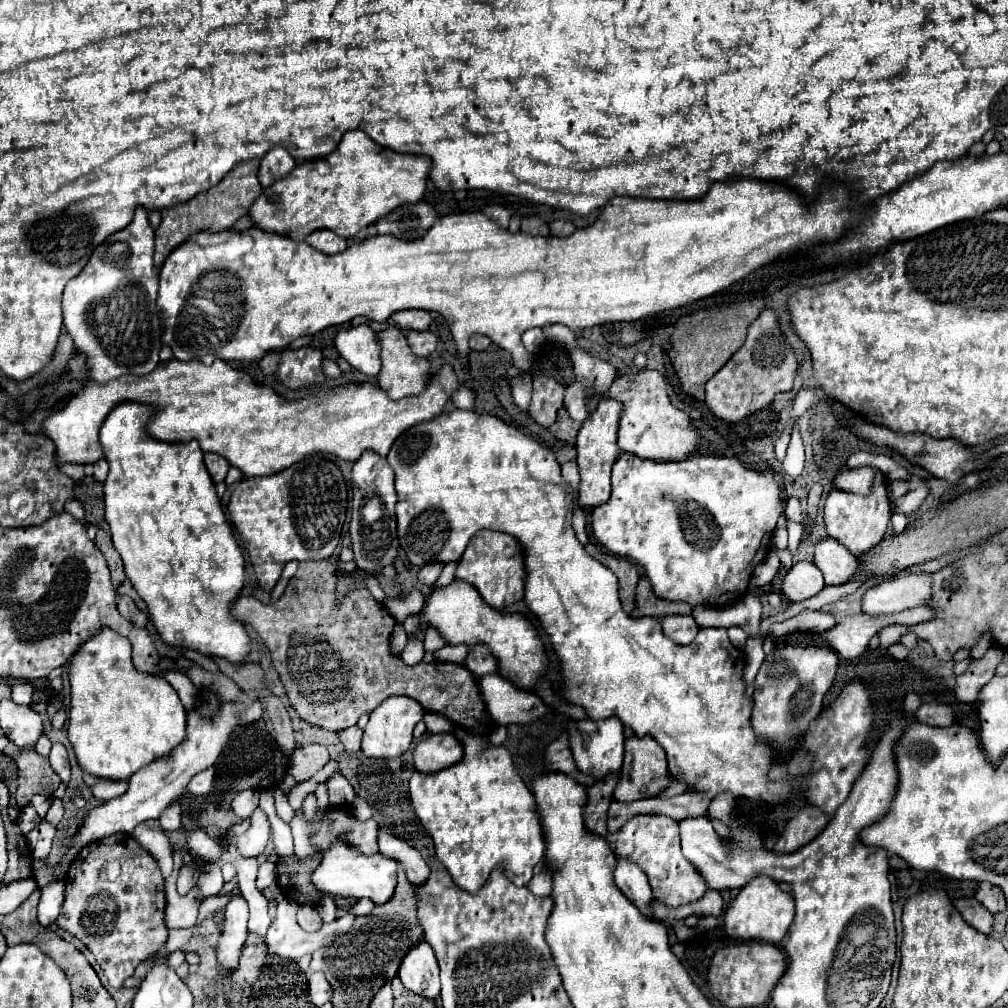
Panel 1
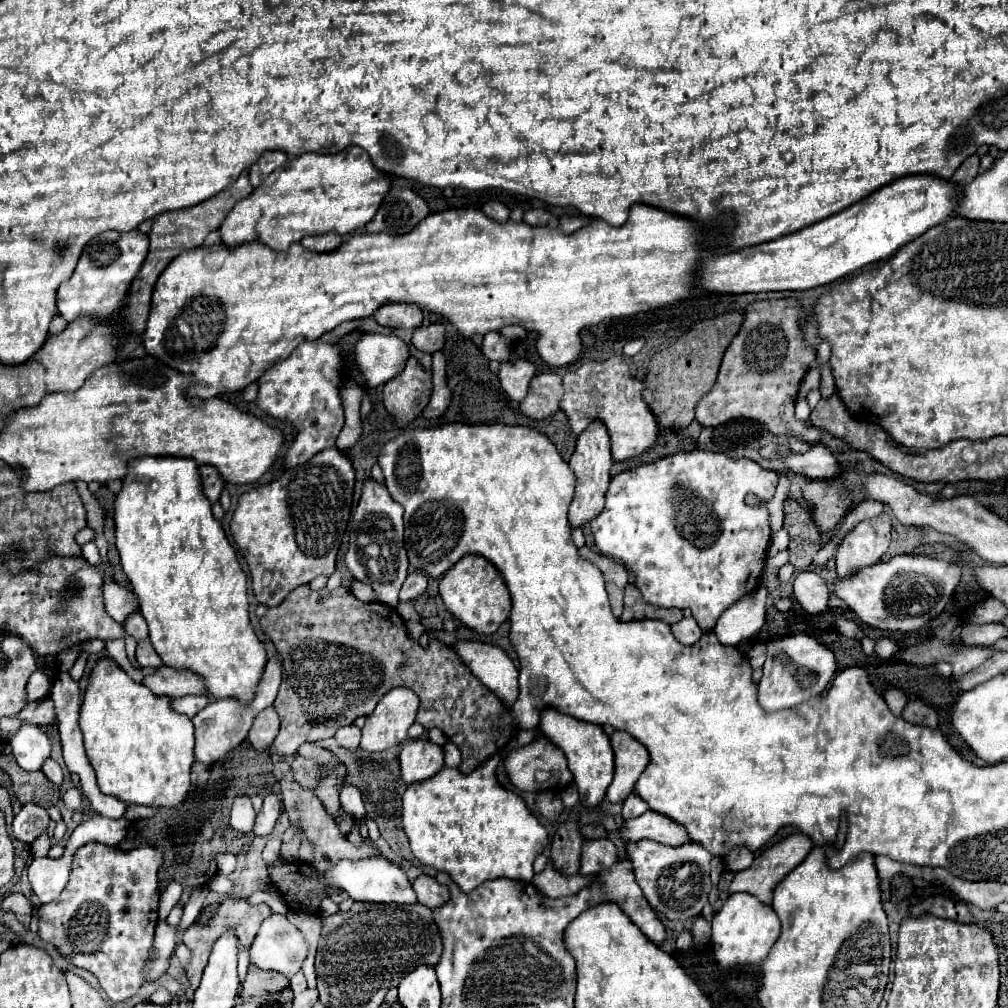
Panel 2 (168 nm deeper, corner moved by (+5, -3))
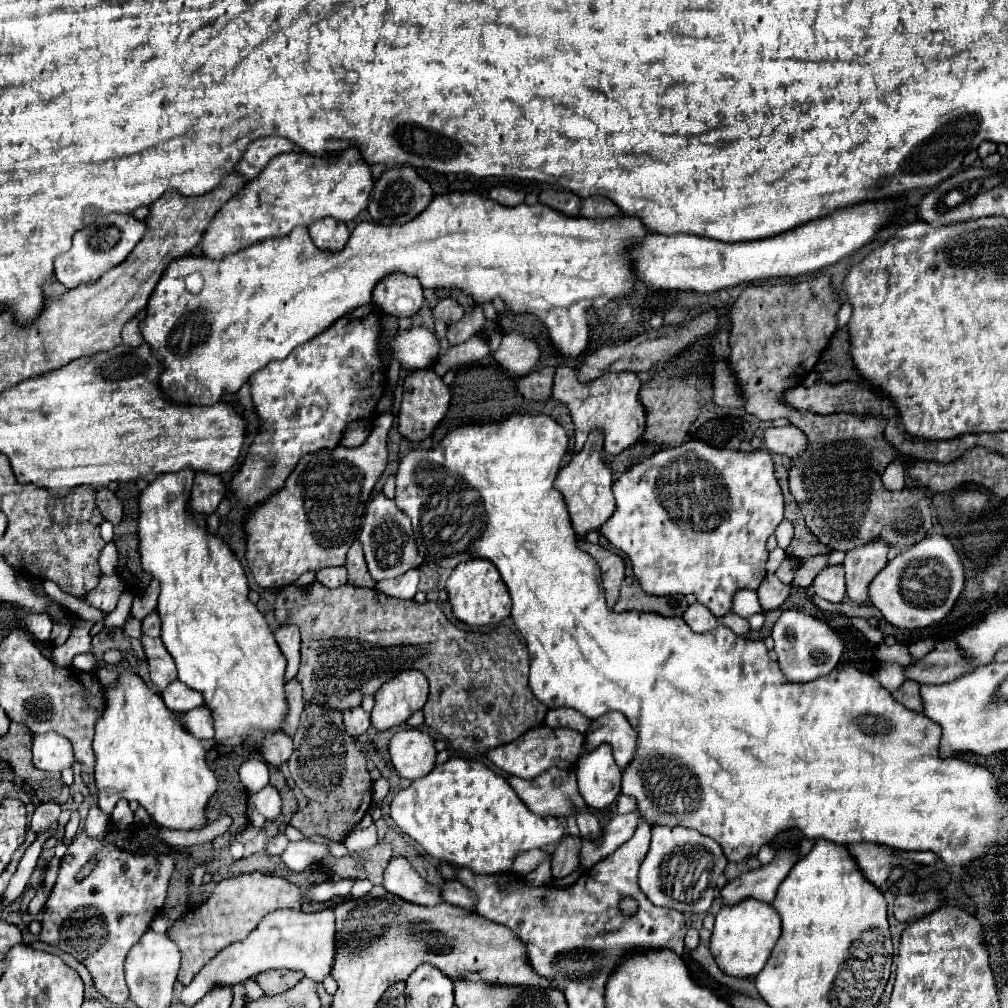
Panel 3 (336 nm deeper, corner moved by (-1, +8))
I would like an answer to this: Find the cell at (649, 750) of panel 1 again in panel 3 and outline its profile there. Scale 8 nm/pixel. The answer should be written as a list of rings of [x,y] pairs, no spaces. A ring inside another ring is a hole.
[[[604,713],[590,723],[584,735],[584,749],[596,749],[608,743],[612,747],[616,765],[624,769],[636,751],[636,741],[638,741],[638,735],[624,715]]]

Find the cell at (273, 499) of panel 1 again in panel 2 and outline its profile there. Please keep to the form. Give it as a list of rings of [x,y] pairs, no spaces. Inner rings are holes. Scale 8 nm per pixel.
[[[328,448],[312,460],[288,468],[278,480],[240,494],[230,520],[232,538],[242,552],[258,602],[278,606],[288,590],[324,574],[330,576],[340,548],[338,524],[350,516],[354,470],[346,456]]]

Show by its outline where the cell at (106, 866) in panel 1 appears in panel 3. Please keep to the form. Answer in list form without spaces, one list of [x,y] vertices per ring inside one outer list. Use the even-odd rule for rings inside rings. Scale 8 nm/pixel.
[[[86,833],[78,835],[74,843],[68,847],[66,855],[62,857],[58,881],[52,889],[50,899],[46,901],[46,907],[42,911],[42,931],[40,941],[58,947],[60,951],[72,955],[78,963],[86,965],[86,969],[92,973],[94,987],[112,1003],[124,1005],[128,1001],[128,987],[124,981],[124,959],[130,947],[148,931],[150,921],[156,913],[160,913],[164,899],[166,899],[166,887],[168,879],[174,871],[174,863],[170,855],[160,853],[126,853],[120,851],[114,845],[106,845],[100,839],[90,839]],[[88,859],[96,859],[96,867],[86,875],[82,881],[76,879],[78,871],[88,863]]]

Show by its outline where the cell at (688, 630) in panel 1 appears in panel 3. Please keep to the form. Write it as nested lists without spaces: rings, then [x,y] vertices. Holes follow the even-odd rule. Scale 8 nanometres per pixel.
[[[702,603],[690,605],[682,617],[688,623],[688,627],[696,633],[706,633],[718,625],[718,617],[714,617],[712,611],[708,607],[704,607]]]

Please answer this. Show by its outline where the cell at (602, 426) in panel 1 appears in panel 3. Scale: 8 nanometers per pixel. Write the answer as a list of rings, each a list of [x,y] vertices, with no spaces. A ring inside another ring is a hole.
[[[592,431],[578,455],[572,457],[572,461],[558,473],[554,487],[562,493],[572,527],[576,531],[578,539],[584,539],[590,531],[598,531],[614,513],[616,501],[612,495],[612,471],[602,459],[602,433]]]

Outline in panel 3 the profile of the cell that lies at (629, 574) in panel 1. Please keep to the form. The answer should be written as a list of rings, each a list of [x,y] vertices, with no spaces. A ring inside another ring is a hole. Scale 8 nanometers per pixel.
[[[578,541],[578,547],[596,559],[600,573],[602,573],[602,587],[606,593],[606,603],[612,609],[618,599],[618,593],[620,593],[620,583],[624,579],[624,561],[618,555],[614,555],[612,551],[604,549],[600,545],[592,545],[588,541]]]

